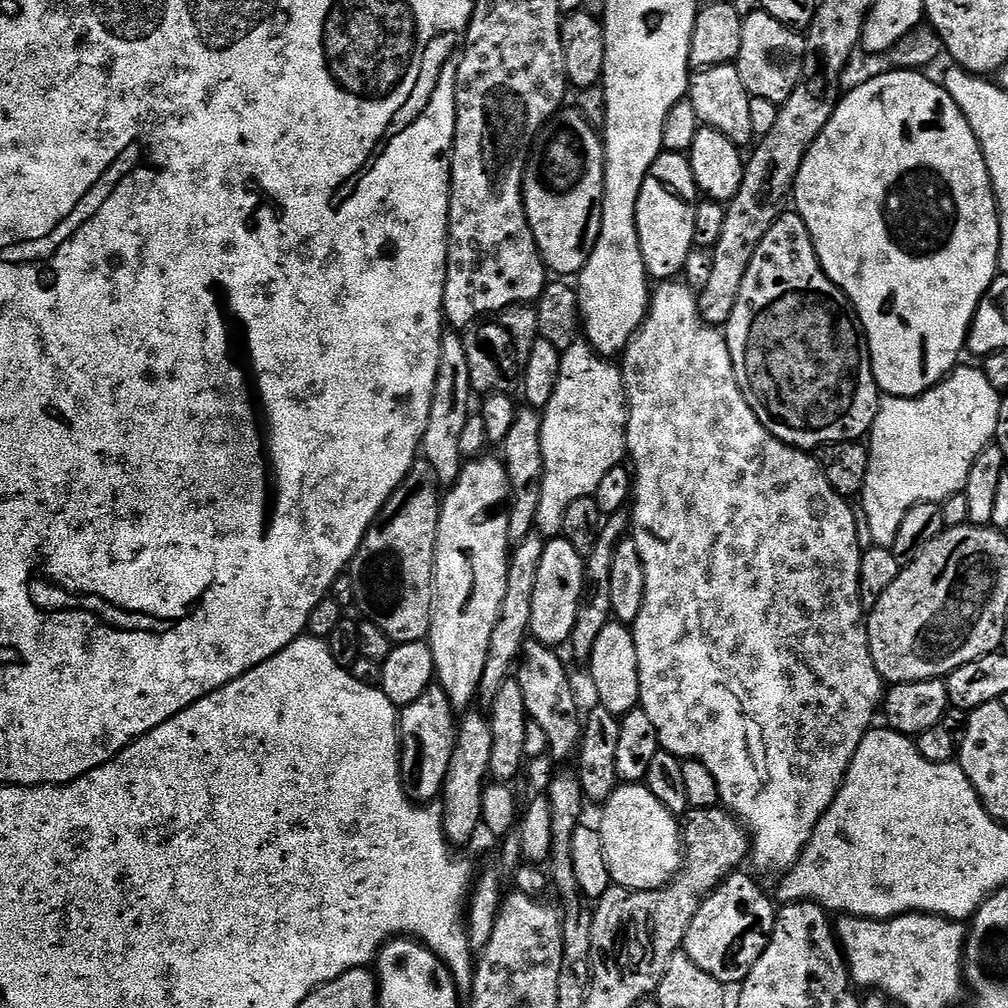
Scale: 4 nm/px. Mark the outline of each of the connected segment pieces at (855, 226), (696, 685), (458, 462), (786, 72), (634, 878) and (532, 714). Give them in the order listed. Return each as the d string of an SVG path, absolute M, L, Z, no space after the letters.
M887 70L881 76L872 76L865 84L849 90L836 102L830 122L821 130L820 137L808 147L806 158L800 167L794 193L795 211L806 222L816 247L816 256L824 267L824 273L840 285L845 296L852 301L860 325L868 338L868 349L872 355L872 369L881 393L888 396L921 396L935 388L945 376L961 363L960 351L965 351L968 333L980 309L980 301L998 275L1000 263L1000 210L996 206L996 195L992 179L986 166L986 158L980 149L970 122L962 110L950 98L943 83L934 81L920 70Z
M664 282L659 285L660 288L651 293L650 307L648 315L643 324L640 325L640 331L633 336L632 341L622 353L622 371L624 374L624 386L628 394L628 451L627 455L632 456L634 463L640 467L640 473L637 471L634 476L634 505L636 509L630 512L630 524L636 533L634 539L636 548L640 552L640 557L646 570L646 594L644 595L644 605L638 614L635 625L632 628L632 637L638 650L638 674L640 675L640 702L639 707L643 708L646 714L650 714L650 722L654 722L654 730L658 730L660 747L665 752L672 752L679 756L681 761L697 760L702 762L710 774L714 774L716 785L720 791L720 798L723 807L731 812L741 824L748 830L750 840L750 860L756 863L764 872L780 872L786 874L798 862L798 858L803 854L805 846L810 842L818 822L826 814L826 810L834 802L834 798L840 789L840 783L844 780L844 775L848 772L850 762L862 742L862 738L873 727L876 712L881 711L882 701L886 695L886 682L878 674L874 666L872 651L868 645L868 625L866 620L866 604L862 599L862 589L860 587L860 557L862 547L860 548L860 532L856 529L856 516L852 513L852 508L845 497L838 495L834 486L828 481L828 475L824 472L821 461L816 460L815 455L799 448L793 448L791 444L784 444L776 435L758 419L756 412L746 402L744 391L740 388L740 383L736 377L732 354L728 349L728 337L719 327L708 324L702 318L700 313L700 302L697 293L693 291L687 283Z
M448 330L444 333L444 341L440 347L440 365L434 398L430 406L430 418L424 431L422 445L423 459L428 461L441 485L455 484L464 469L466 455L462 450L462 432L470 415L468 407L472 404L474 393L470 382L470 366L466 356L464 336L459 331Z
M763 10L743 17L743 22L742 50L738 50L738 58L734 62L742 78L742 86L746 86L749 97L766 98L777 106L785 104L804 79L805 37Z
M640 782L621 783L603 808L604 817L598 823L598 831L613 885L634 892L649 892L671 882L682 867L682 828L677 817L666 806L662 806L652 791Z
M539 642L529 643L525 647L522 665L518 670L518 695L524 699L524 708L528 711L531 723L546 730L550 756L556 760L568 760L577 755L580 747L582 716L576 713L576 708L572 705L572 684L568 681L568 672L556 652L559 651Z

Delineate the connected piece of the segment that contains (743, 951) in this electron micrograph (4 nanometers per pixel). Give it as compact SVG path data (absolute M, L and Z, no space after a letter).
M737 870L731 876L727 876L709 896L700 901L700 909L694 914L690 922L690 930L686 930L683 952L688 955L706 974L718 978L725 986L739 986L744 983L750 970L758 966L758 958L766 950L770 938L774 934L776 917L778 915L777 905L772 905L772 900L751 880L748 876L743 876L743 871Z

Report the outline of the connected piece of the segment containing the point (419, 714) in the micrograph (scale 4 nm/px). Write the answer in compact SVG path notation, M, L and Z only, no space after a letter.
M439 686L427 688L414 702L399 709L400 747L416 748L406 756L406 791L413 802L432 802L444 790L444 779L450 770L450 758L456 745L458 716L446 690Z

